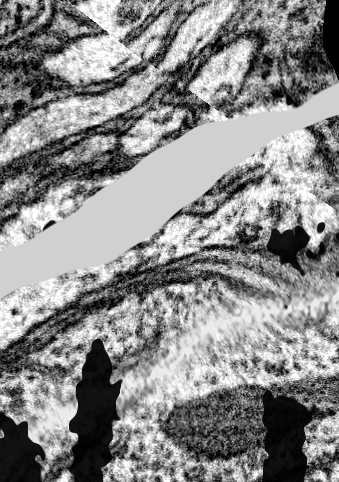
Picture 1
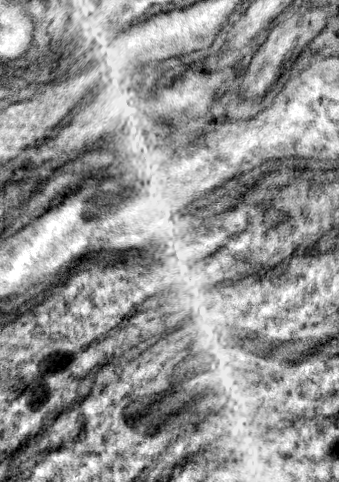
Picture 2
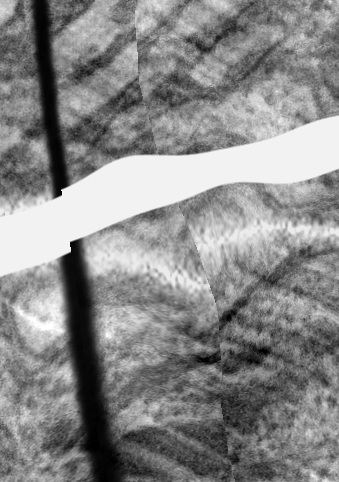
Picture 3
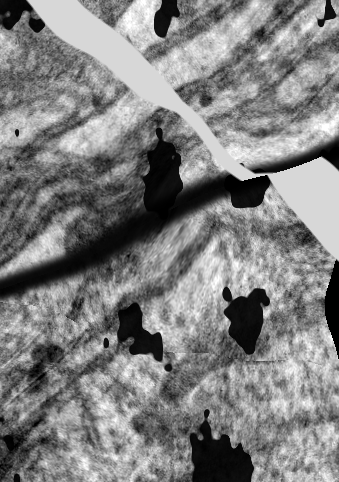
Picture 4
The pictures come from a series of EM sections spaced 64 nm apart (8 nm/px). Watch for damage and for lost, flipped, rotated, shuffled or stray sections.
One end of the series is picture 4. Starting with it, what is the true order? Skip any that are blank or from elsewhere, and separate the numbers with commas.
4, 2, 3, 1

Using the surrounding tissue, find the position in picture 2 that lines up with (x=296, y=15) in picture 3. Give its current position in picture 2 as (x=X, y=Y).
(x=323, y=15)

